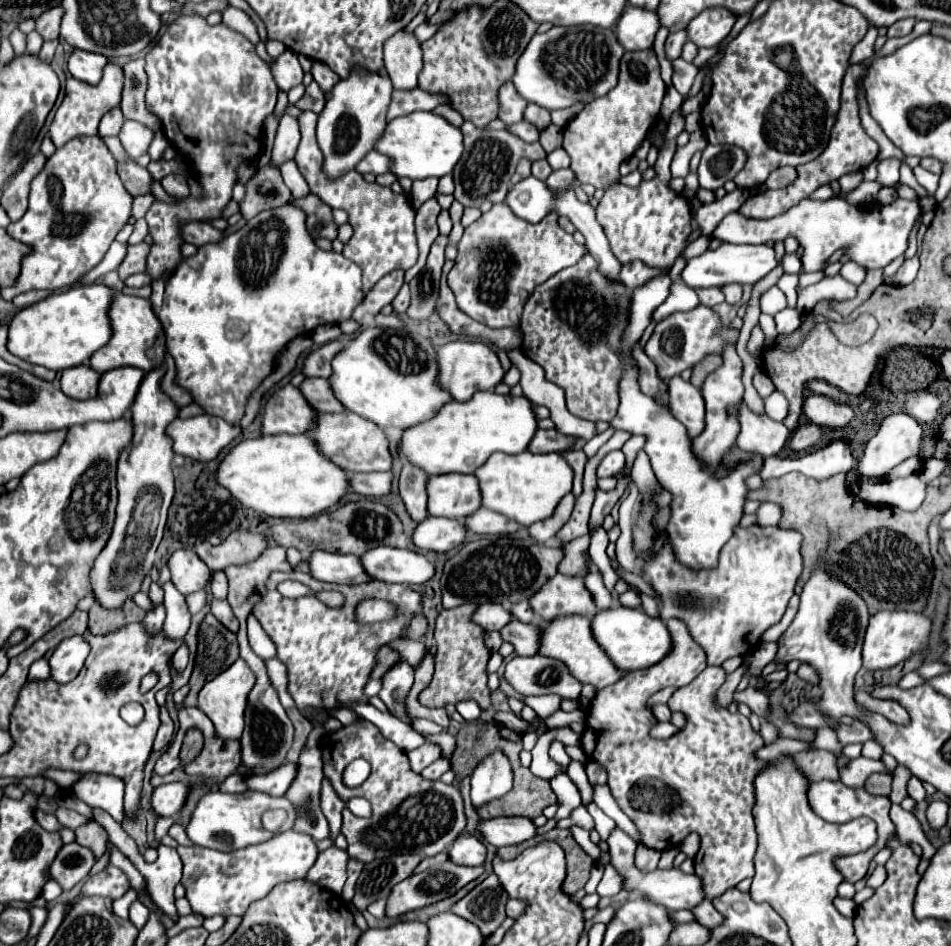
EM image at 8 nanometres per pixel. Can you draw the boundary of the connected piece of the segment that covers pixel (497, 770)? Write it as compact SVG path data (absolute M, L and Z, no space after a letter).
M502 753L486 757L472 773L472 803L480 807L496 797L506 795L512 789L512 769Z

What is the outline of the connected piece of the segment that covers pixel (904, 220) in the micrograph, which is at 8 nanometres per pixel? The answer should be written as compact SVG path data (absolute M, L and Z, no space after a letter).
M832 197L828 201L804 199L784 215L772 219L750 219L740 215L738 211L728 213L718 223L712 235L724 243L766 243L786 239L786 235L794 235L800 241L800 247L804 249L802 253L804 273L824 271L824 265L828 263L830 255L842 247L846 247L846 253L850 255L852 261L866 265L866 269L882 269L892 259L896 259L906 251L908 235L920 213L922 209L918 199L914 201L896 199L890 205L872 205L870 211L866 213L860 213L856 205L850 205L840 197Z

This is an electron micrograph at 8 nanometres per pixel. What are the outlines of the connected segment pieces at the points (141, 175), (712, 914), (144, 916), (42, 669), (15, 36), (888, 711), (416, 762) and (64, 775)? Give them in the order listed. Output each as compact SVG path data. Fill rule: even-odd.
M136 161L120 163L120 165L118 165L118 175L120 175L122 183L126 185L126 189L128 189L132 195L150 193L152 177L150 177L150 173L148 173L144 167L140 167Z
M700 901L694 909L692 909L692 913L694 913L694 921L696 923L700 923L700 925L704 925L704 927L714 927L714 925L718 925L718 921L722 919L722 915L714 909L714 905L710 903L710 901Z
M134 901L134 903L130 905L130 921L132 921L138 929L144 927L144 923L148 921L148 915L150 915L150 911L148 911L140 901Z
M46 659L34 661L30 667L28 679L48 679L48 661Z
M14 29L10 33L10 41L12 41L14 53L24 53L26 51L26 35L20 29Z
M856 691L854 699L861 707L870 712L880 713L882 717L890 719L896 725L908 725L908 721L910 721L906 709L894 701L876 699L862 691Z
M422 745L414 751L408 753L408 759L410 759L410 767L414 773L420 773L424 767L428 767L434 759L438 759L440 753L438 753L438 747L436 745Z
M50 769L42 777L52 779L60 789L70 789L70 785L78 779L76 773L72 773L72 771L60 771L60 769Z

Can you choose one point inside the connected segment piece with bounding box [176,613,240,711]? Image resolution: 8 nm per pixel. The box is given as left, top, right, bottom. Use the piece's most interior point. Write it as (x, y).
(217, 649)

